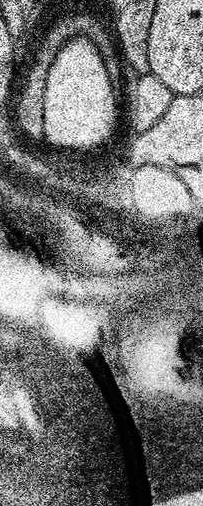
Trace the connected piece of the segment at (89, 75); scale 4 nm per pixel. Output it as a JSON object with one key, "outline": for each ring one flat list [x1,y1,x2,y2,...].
{"outline":[[75,38,67,42,61,50,56,54,55,61,52,62,51,69,48,72,48,82,44,86,44,140,50,143,55,149,82,150,80,148,94,148,97,144,102,144,114,132,114,123,118,120,118,104,120,108,120,100,114,97,116,84,110,80,108,70,105,69,104,59,100,56,100,50,90,40,83,38]]}

